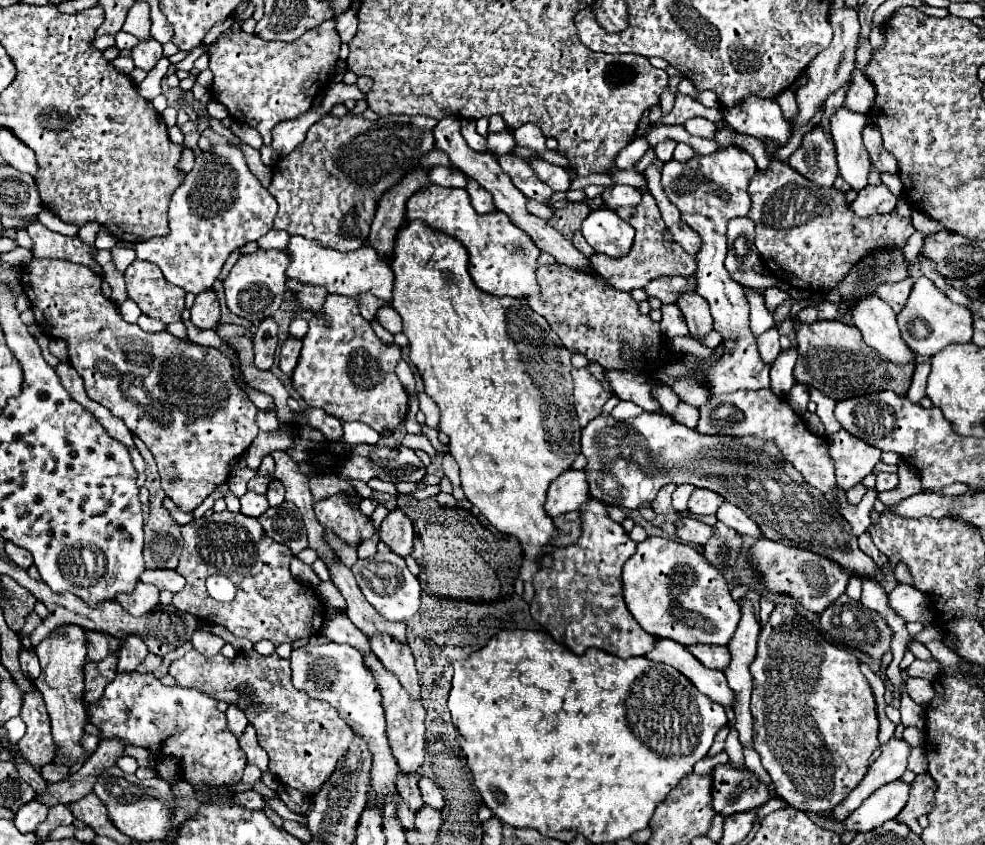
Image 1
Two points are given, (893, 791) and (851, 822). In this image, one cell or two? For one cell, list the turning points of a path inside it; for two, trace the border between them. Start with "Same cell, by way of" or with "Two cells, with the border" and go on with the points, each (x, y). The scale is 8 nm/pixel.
Same cell, by way of (872, 809)

